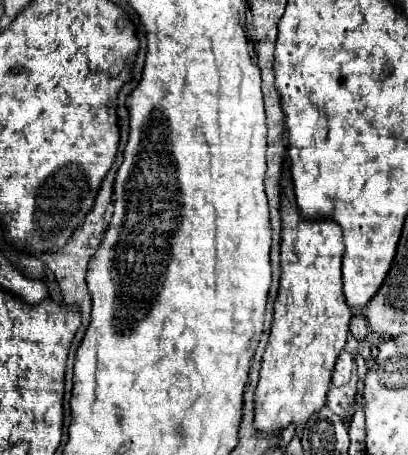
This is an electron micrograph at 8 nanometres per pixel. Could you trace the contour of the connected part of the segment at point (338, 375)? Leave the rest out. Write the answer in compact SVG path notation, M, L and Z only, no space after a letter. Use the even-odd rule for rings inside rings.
M341 352L335 370L333 370L333 386L343 386L351 378L351 368L353 368L353 356L349 352Z

